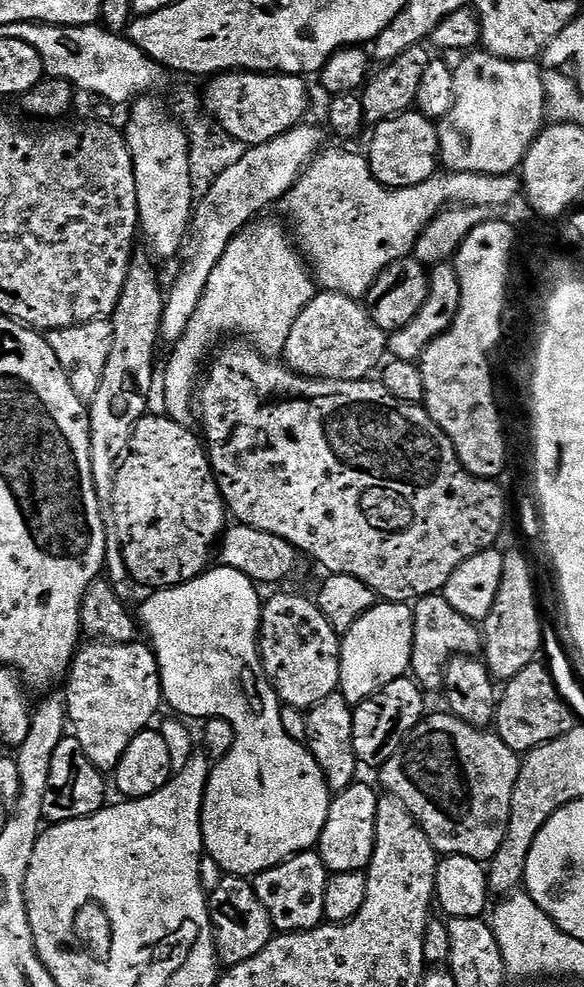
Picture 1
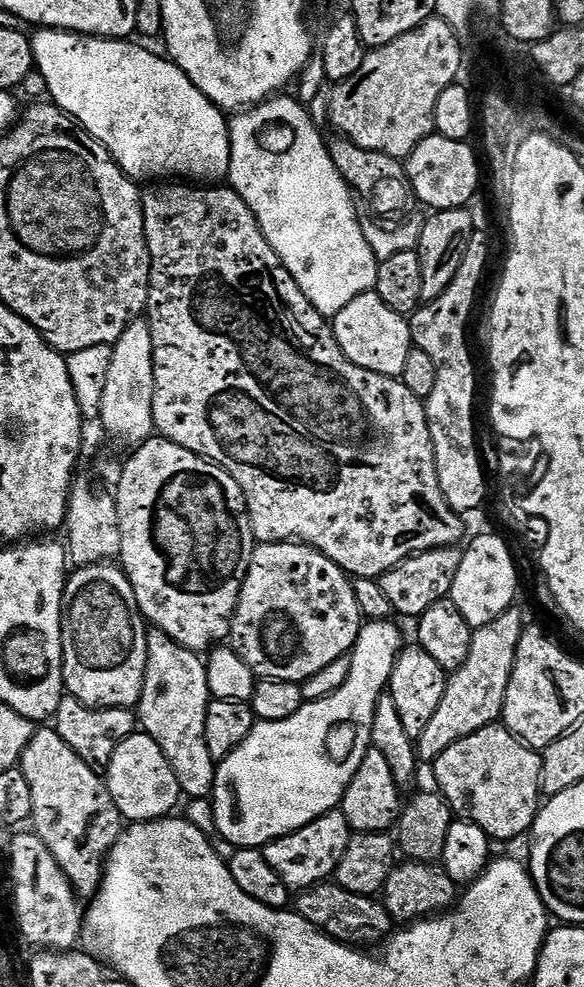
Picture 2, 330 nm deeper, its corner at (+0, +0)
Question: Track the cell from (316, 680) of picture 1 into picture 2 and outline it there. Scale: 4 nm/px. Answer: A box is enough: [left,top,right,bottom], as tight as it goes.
[230,540,362,685]

